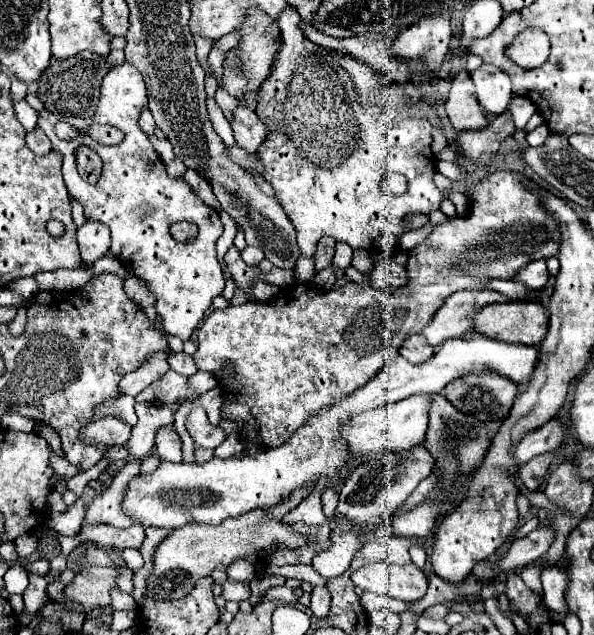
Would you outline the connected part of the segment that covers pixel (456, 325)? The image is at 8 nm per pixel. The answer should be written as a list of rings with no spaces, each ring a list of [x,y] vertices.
[[[469,289],[453,293],[433,315],[429,325],[421,329],[421,335],[431,347],[439,347],[451,337],[461,337],[465,331],[473,329],[471,317],[481,305],[509,301],[505,295],[491,289]]]

